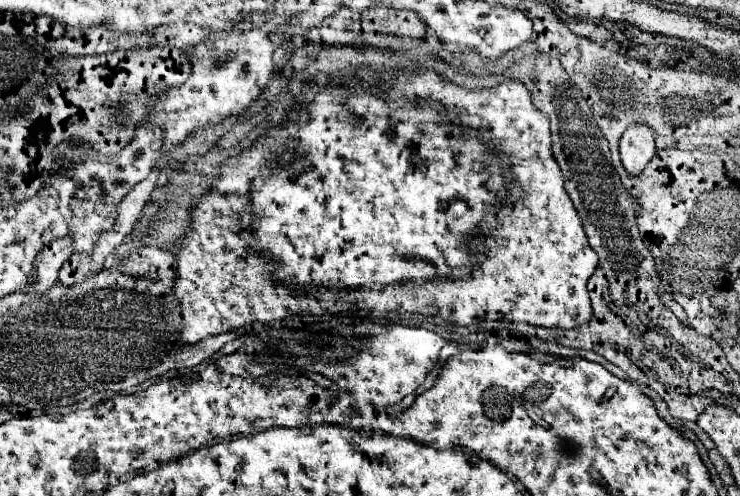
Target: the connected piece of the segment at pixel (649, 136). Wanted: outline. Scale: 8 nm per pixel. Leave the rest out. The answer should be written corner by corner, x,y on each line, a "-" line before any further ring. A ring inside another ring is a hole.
629,124
621,136
621,162
635,176
655,154
655,132
647,124

